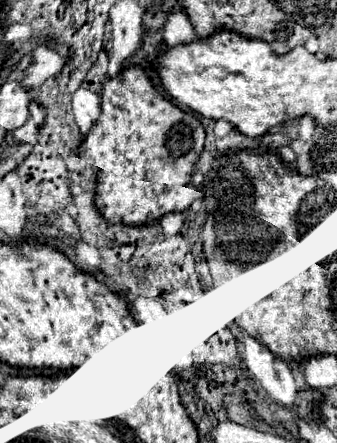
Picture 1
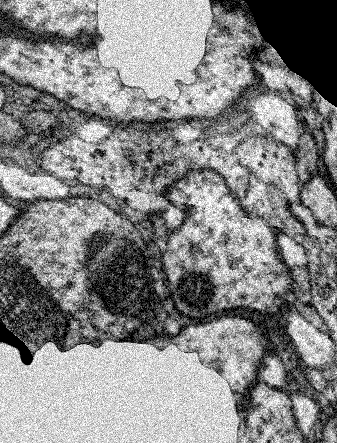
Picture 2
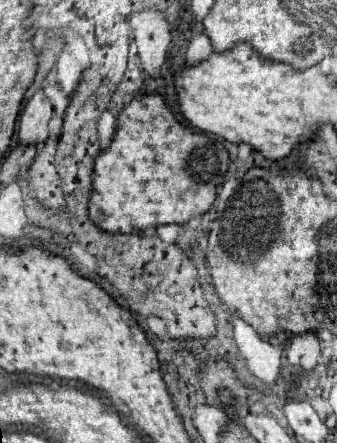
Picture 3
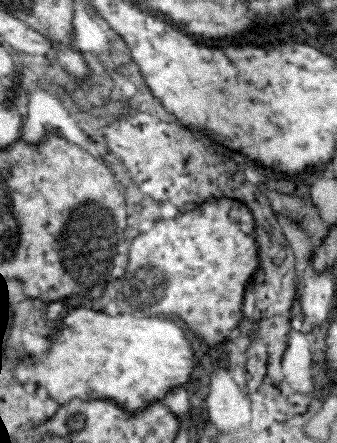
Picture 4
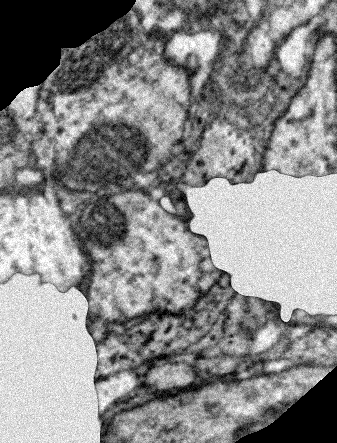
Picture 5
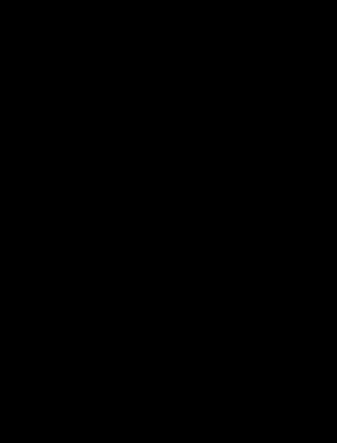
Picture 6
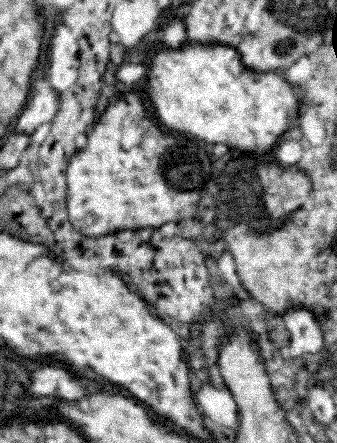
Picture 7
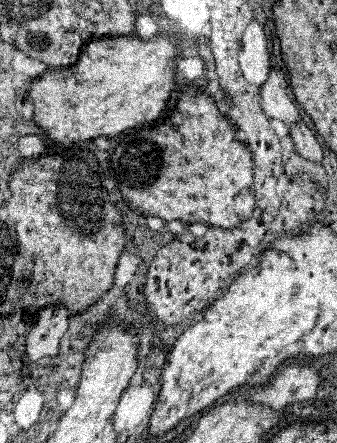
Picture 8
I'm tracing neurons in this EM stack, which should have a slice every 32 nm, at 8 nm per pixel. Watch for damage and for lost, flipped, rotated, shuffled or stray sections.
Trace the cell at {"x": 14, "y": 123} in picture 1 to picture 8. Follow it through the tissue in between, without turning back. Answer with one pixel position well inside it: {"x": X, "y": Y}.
{"x": 273, "y": 100}

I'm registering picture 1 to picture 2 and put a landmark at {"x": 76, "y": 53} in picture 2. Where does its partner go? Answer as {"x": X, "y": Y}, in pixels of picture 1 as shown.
{"x": 145, "y": 429}

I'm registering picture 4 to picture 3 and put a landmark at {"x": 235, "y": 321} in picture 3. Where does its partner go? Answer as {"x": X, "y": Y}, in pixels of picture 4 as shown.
{"x": 82, "y": 138}

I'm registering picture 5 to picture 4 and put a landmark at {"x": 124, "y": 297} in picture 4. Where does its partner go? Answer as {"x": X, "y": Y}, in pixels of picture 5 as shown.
{"x": 82, "y": 209}

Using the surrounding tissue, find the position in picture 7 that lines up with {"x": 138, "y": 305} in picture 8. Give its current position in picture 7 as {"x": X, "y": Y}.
{"x": 214, "y": 300}

